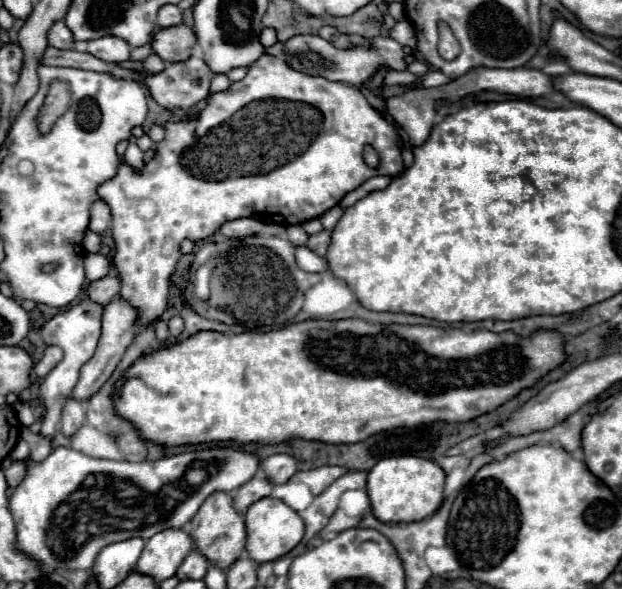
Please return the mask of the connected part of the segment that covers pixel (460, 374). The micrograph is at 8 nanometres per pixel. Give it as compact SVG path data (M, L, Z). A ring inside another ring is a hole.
M360 318L348 320L304 320L286 324L280 330L270 332L244 332L226 336L222 332L208 332L202 330L186 340L178 340L176 344L162 348L158 352L150 352L140 356L126 372L132 376L124 380L116 394L114 386L114 410L122 414L140 434L140 438L150 440L162 446L182 446L182 444L202 444L214 440L236 440L236 442L262 442L262 444L276 444L290 438L304 438L304 440L320 440L328 444L354 444L366 440L372 434L394 430L394 428L414 428L420 424L432 424L436 420L442 422L468 422L480 414L486 414L506 400L514 398L520 390L532 386L538 378L548 374L552 368L560 366L566 358L564 352L564 336L554 330L540 330L532 338L520 338L512 332L488 332L488 330L474 330L462 332L454 328L436 328L436 326L404 326L404 324L372 324Z

